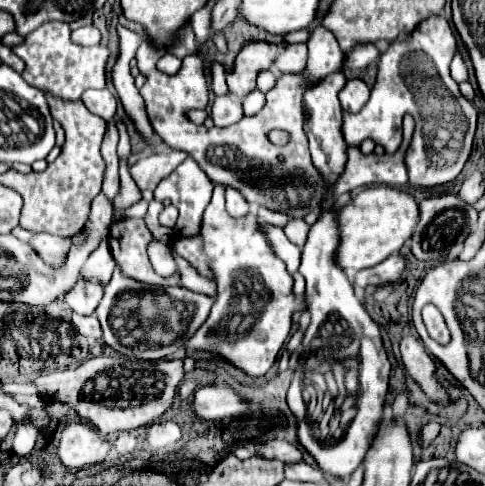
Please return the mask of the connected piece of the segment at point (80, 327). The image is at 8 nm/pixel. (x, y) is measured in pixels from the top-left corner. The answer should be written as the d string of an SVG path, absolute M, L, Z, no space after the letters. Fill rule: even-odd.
M71 309L73 314L71 316L71 323L75 325L75 329L81 333L81 335L85 335L85 337L91 337L91 339L101 339L102 330L99 327L99 321L97 321L97 317L95 317L95 311L89 315L89 317L84 317L83 315L79 315L79 313L75 313L73 309Z

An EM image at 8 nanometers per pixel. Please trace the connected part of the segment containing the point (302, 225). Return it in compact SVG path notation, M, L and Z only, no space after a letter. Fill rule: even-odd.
M289 219L289 223L285 225L285 235L291 243L295 243L297 247L303 247L307 241L307 233L309 233L309 225L303 219Z

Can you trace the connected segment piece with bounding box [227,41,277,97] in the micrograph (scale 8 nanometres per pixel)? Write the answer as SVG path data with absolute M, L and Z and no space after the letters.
M265 41L247 43L235 59L233 73L227 75L227 87L235 97L245 97L255 89L259 69L267 69L277 55L277 47L267 47Z

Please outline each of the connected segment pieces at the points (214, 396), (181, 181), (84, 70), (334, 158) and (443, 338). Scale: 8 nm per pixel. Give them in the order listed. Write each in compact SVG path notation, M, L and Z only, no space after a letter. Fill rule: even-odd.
M203 387L195 393L193 413L201 421L219 421L217 417L241 415L249 409L229 387Z
M187 157L171 175L167 175L155 189L155 199L163 201L163 199L169 199L177 209L179 209L179 219L177 219L177 225L175 225L175 233L179 237L193 237L199 233L199 227L201 227L201 217L203 217L203 211L205 207L209 205L211 201L211 193L213 193L213 183L211 179L201 171L201 167L191 159Z
M49 21L29 33L23 43L13 45L11 51L19 55L25 61L25 69L21 77L39 89L51 91L57 97L63 99L81 99L81 95L87 89L105 89L105 65L109 61L109 47L95 45L95 47L83 47L71 39L69 23L65 21Z
M337 71L325 77L313 89L309 89L305 93L305 109L307 109L305 131L309 137L309 149L311 149L313 165L317 165L317 169L321 169L321 173L329 181L333 181L333 177L343 169L343 165L347 161L345 141L341 137L341 105L337 99L345 81L347 79L345 79L343 72Z
M432 304L426 305L422 310L422 319L425 321L425 327L429 331L429 335L438 343L446 345L451 339L451 335L445 319L441 317L439 310Z

